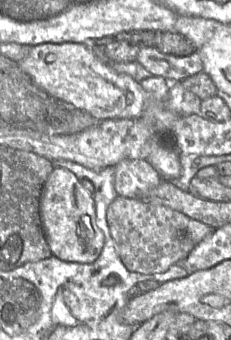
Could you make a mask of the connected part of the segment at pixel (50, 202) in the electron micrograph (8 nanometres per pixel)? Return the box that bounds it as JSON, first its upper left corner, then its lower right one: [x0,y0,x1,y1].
[40,167,104,263]

